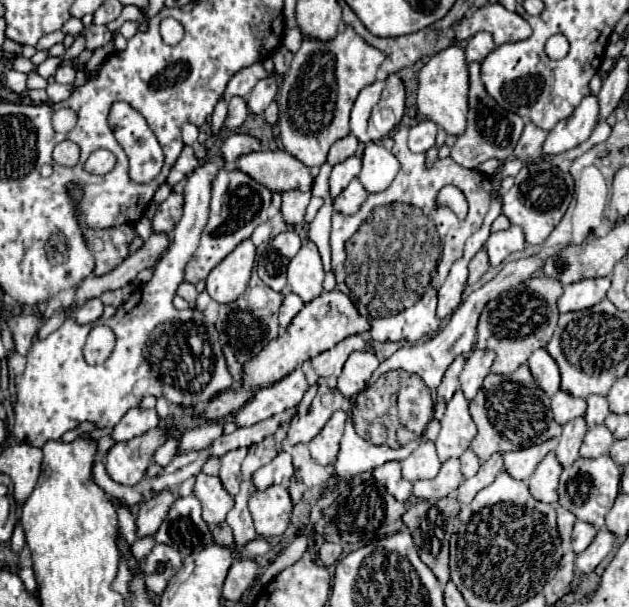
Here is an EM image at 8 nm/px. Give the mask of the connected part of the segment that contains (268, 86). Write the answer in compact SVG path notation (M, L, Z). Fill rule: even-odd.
M275 78L259 80L247 98L249 110L253 114L263 114L263 110L275 100L275 94L277 94L277 80Z

